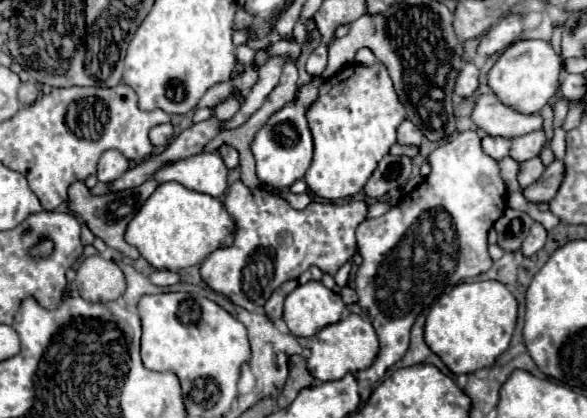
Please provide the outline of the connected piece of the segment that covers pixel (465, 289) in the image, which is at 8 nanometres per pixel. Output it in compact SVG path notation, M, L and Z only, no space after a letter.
M497 280L463 282L457 284L449 294L443 294L431 308L425 322L425 342L453 374L471 374L481 368L491 368L495 360L509 348L515 322L517 322L517 300L503 284L497 284Z

